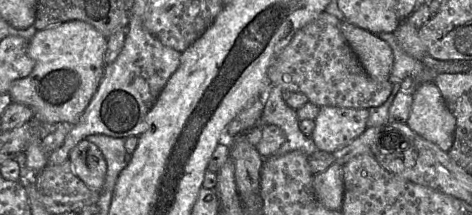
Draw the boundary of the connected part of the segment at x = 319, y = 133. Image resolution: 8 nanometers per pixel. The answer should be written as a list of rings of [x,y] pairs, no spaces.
[[[320,107],[311,138],[318,151],[333,153],[359,137],[368,118],[368,109]]]

